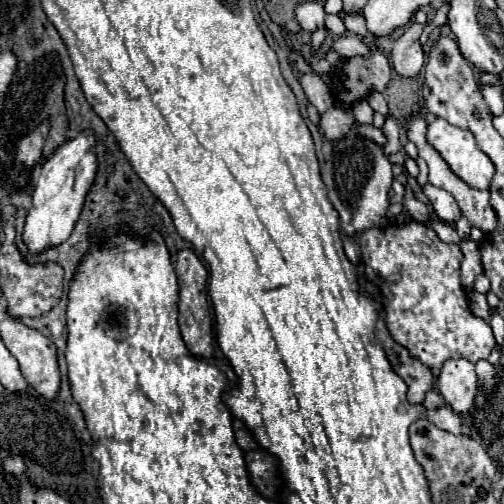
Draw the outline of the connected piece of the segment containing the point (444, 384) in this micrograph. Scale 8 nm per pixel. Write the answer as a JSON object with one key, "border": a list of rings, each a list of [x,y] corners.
{"border":[[[463,358],[447,360],[437,378],[437,386],[455,414],[471,412],[475,396],[479,392],[475,364]]]}

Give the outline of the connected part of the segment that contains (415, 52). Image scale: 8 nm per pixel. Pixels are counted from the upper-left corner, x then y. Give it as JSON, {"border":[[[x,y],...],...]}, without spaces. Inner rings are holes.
{"border":[[[413,22],[411,28],[399,40],[395,40],[395,46],[391,50],[391,62],[393,62],[393,68],[399,76],[411,76],[413,78],[423,68],[425,56],[423,56],[419,42],[417,42],[423,28],[425,28],[425,24]]]}

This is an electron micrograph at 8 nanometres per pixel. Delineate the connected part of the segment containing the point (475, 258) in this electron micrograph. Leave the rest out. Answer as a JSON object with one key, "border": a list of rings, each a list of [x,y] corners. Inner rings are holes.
{"border":[[[455,240],[463,252],[463,264],[461,264],[461,284],[465,286],[465,290],[473,290],[473,280],[483,272],[483,264],[481,264],[481,252],[479,252],[479,244],[469,240]]]}

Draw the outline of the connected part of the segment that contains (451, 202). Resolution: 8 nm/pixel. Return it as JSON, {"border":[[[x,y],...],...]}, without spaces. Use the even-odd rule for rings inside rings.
{"border":[[[433,184],[423,186],[423,192],[425,192],[425,196],[431,200],[437,216],[439,216],[443,222],[455,224],[455,222],[461,218],[459,206],[455,204],[455,198],[453,198],[449,192],[443,192],[443,188],[435,188]]]}

